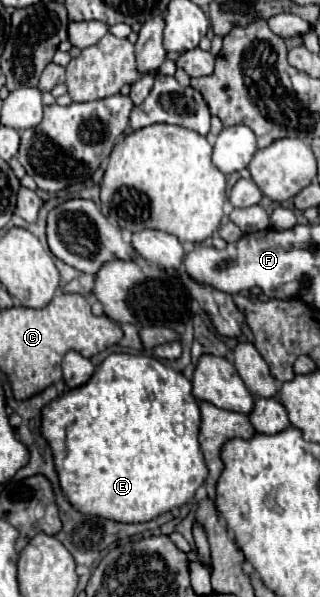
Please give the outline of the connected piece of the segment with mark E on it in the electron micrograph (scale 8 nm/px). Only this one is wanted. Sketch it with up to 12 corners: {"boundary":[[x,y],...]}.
{"boundary":[[112,353],[42,409],[62,491],[146,523],[208,469],[192,383]]}

